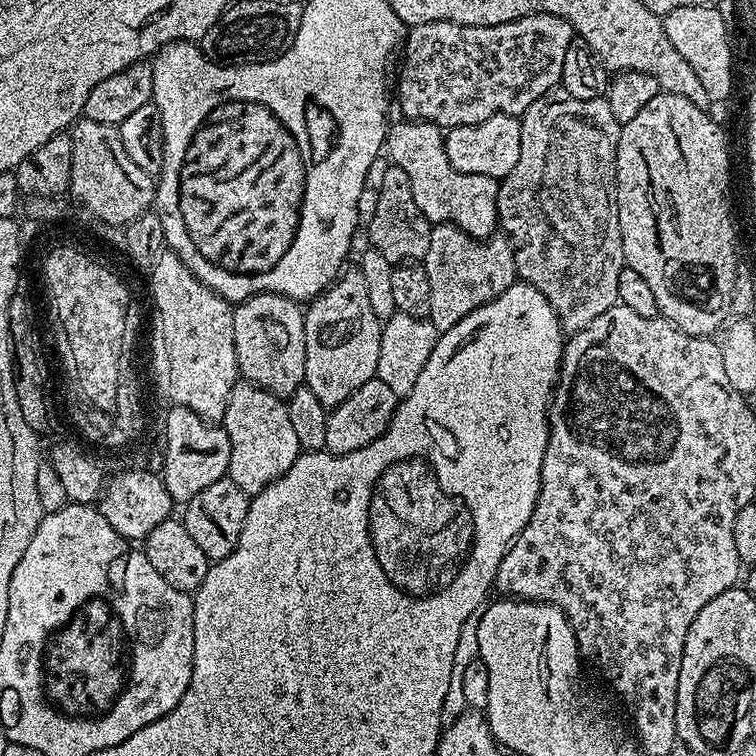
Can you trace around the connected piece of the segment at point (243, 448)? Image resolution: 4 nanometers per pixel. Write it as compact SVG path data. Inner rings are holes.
M238 380L227 399L226 414L222 421L224 433L230 438L230 466L227 479L238 486L248 497L257 496L266 486L270 486L294 462L302 451L298 434L290 423L287 403L264 388L245 380Z

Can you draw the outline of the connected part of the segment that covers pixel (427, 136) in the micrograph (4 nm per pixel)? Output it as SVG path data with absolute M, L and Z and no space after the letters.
M405 119L399 123L393 123L388 129L386 152L389 152L387 155L395 167L406 170L418 210L422 210L432 224L453 224L473 240L487 241L498 228L496 203L499 183L486 174L462 174L454 170L454 166L450 166L450 158L446 158L444 132L436 124Z

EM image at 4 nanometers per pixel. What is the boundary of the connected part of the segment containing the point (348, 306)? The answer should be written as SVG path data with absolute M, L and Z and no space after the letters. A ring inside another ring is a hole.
M359 267L341 271L326 291L304 308L306 322L306 374L304 384L314 390L318 402L329 410L336 408L358 386L376 379L382 321L370 306L369 293Z

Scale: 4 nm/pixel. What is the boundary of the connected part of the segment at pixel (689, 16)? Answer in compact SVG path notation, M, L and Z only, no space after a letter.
M682 6L663 17L666 38L674 42L674 50L690 62L694 74L706 86L709 101L724 100L732 92L732 40L728 37L729 21L716 6Z

